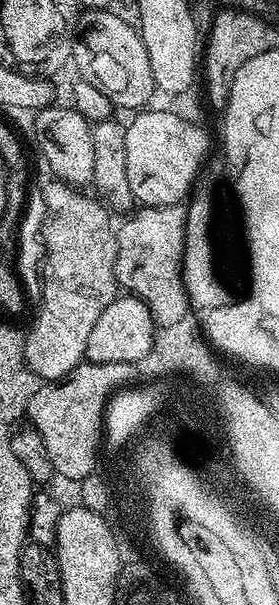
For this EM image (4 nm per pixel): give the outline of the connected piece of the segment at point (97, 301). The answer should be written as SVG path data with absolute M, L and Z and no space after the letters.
M48 177L41 185L40 193L48 209L44 233L47 255L44 263L44 293L40 313L31 320L36 324L36 330L30 331L28 357L39 372L37 380L51 381L66 377L70 369L85 362L86 345L98 317L102 317L106 305L118 297L118 231L114 223L112 227L113 216L103 202L90 199L83 190L63 179Z

